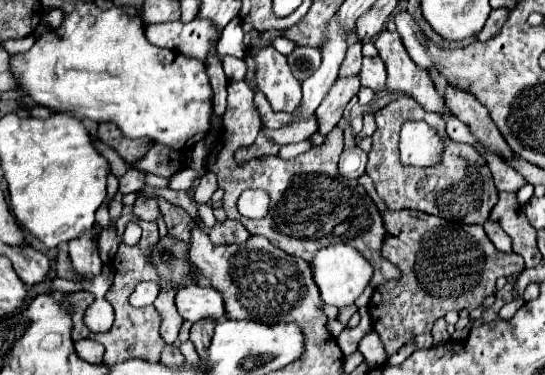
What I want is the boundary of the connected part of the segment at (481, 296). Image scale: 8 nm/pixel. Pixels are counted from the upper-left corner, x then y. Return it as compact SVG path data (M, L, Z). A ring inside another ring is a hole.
M378 203L384 217L386 239L382 257L400 267L402 279L376 287L368 311L372 311L374 331L380 335L386 353L396 353L406 341L420 333L430 333L436 319L448 311L474 311L496 289L496 279L524 271L524 259L516 253L502 253L490 243L480 225L450 223L420 211L392 211Z

